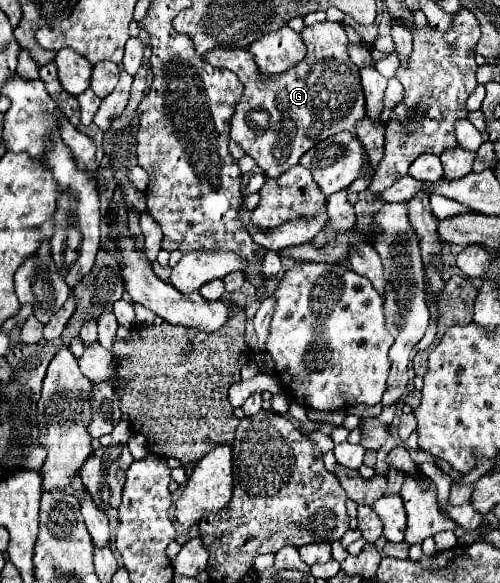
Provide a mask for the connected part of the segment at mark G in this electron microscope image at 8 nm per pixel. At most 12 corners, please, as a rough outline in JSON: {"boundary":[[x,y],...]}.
{"boundary":[[306,26],[276,78],[250,50],[208,64],[244,84],[230,138],[270,178],[366,116],[348,36]]}

